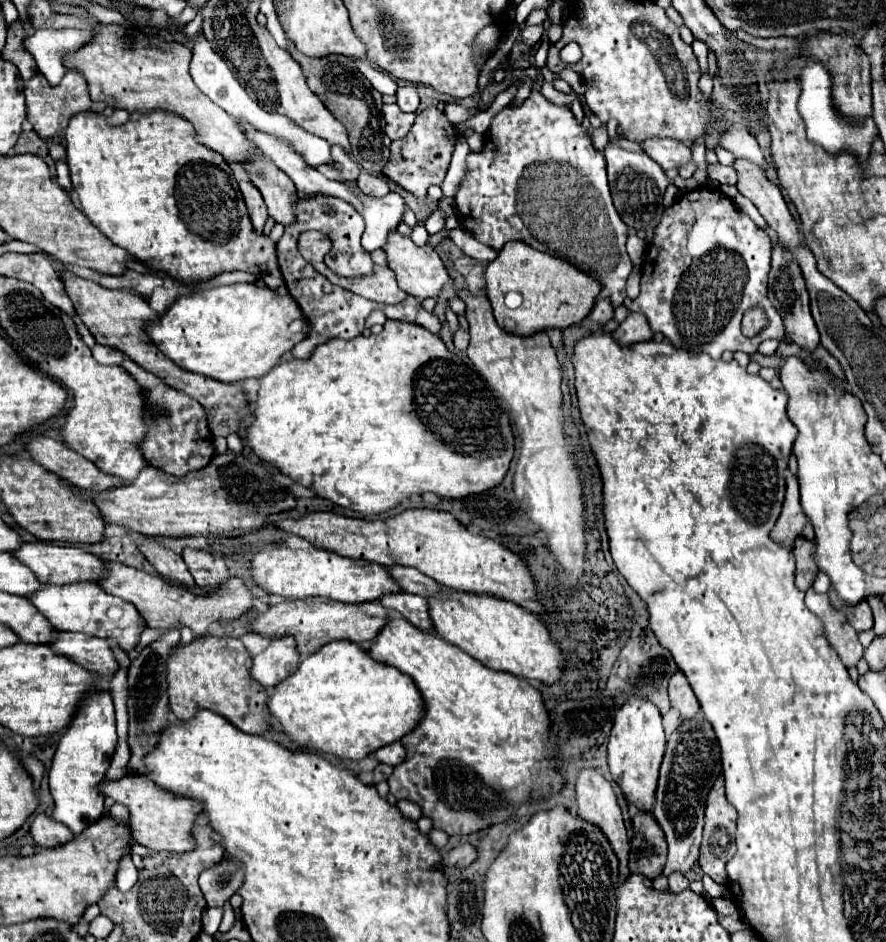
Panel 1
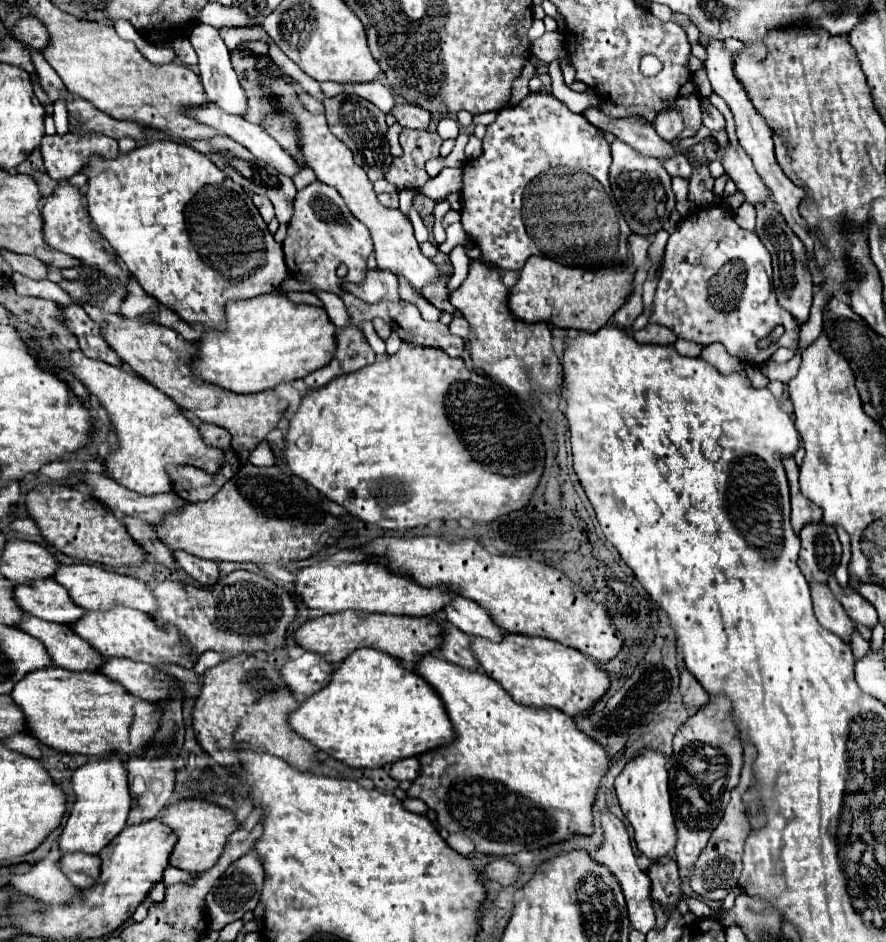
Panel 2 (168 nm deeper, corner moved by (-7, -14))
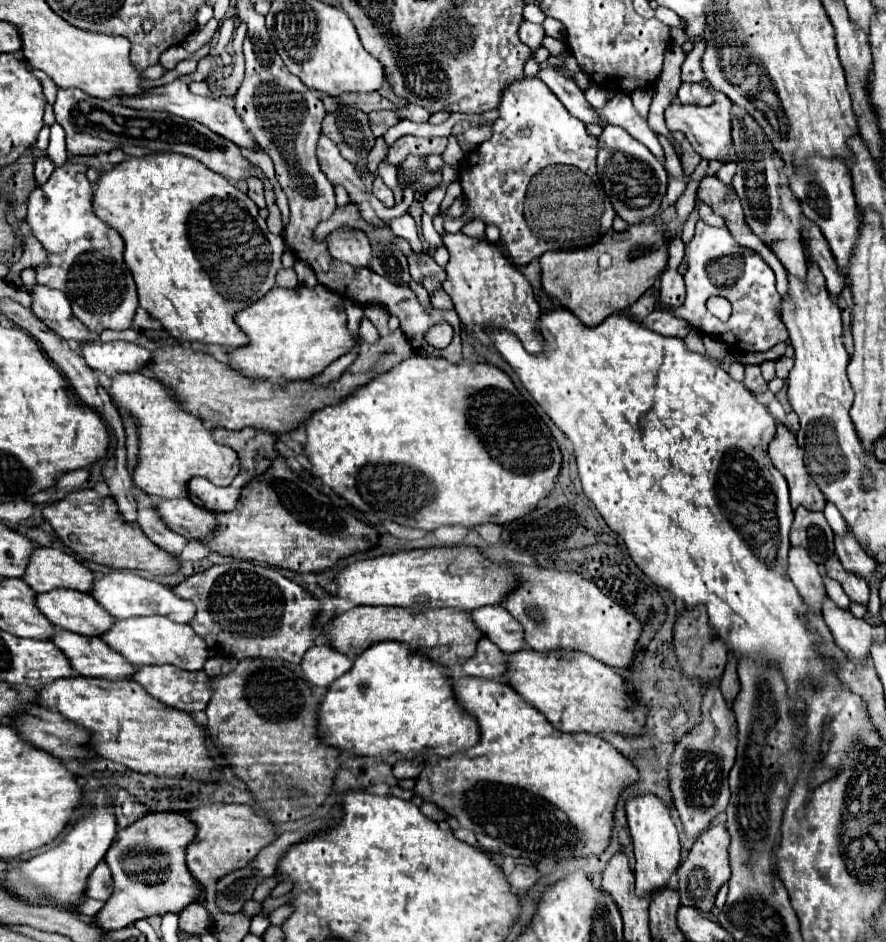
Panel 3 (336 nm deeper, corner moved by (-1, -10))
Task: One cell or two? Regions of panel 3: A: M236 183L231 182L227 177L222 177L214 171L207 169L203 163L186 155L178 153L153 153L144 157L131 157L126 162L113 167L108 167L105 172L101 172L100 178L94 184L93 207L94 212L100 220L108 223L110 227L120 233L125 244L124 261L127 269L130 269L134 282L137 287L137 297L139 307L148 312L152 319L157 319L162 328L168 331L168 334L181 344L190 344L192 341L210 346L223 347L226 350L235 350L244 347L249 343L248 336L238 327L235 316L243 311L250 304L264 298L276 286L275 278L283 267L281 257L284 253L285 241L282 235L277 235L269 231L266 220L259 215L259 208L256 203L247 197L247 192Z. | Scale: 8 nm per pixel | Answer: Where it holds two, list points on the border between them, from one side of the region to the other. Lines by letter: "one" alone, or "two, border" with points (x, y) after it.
A: one

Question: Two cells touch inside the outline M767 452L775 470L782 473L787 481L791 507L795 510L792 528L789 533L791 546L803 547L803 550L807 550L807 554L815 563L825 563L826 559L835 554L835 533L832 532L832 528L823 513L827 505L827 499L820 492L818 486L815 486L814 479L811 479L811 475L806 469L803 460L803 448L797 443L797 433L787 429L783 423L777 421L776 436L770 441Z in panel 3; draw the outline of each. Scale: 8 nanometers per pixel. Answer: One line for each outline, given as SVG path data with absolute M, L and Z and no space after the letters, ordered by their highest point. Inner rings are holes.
M777 421L776 436L767 447L775 470L782 473L789 487L791 507L803 506L810 512L823 512L827 499L815 486L803 460L803 448L797 443L797 433Z
M803 506L795 510L792 528L789 533L793 547L803 547L812 560L819 564L835 554L835 533L823 512L810 512Z

